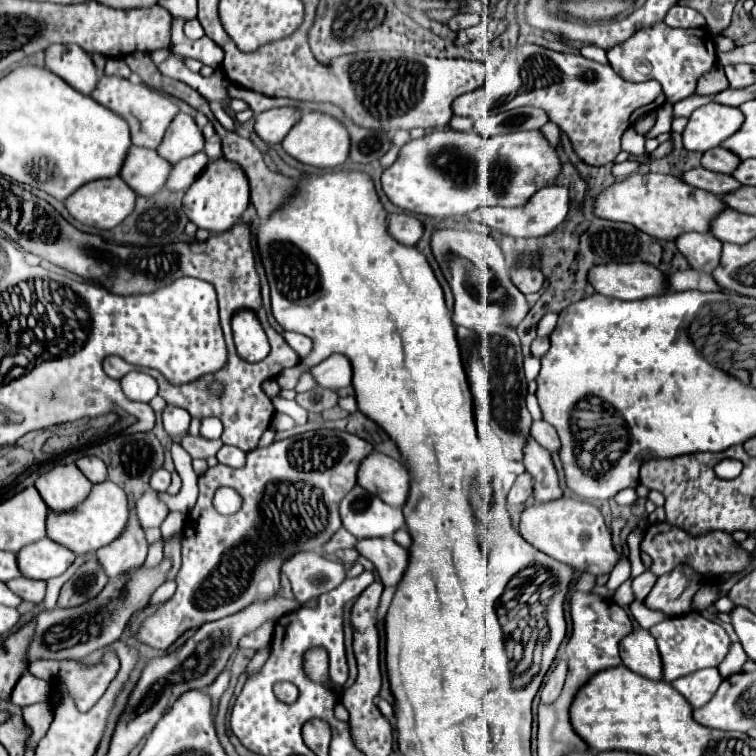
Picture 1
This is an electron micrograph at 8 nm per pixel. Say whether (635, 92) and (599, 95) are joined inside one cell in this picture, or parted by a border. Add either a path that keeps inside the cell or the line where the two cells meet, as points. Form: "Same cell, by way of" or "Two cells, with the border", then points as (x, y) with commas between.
Same cell, by way of (619, 106)

